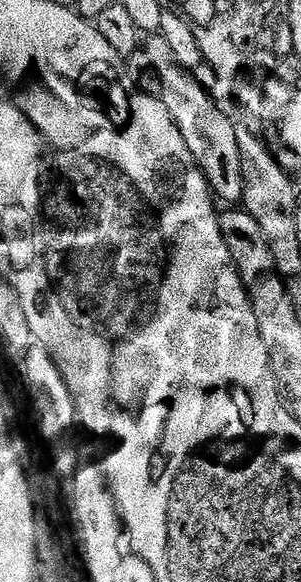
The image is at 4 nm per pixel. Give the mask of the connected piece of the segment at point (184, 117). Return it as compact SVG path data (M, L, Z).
M148 36L145 51L149 55L149 63L153 63L159 76L159 93L163 106L169 111L177 131L181 131L181 139L185 139L189 155L193 155L197 167L205 175L207 186L222 204L224 201L224 206L238 206L243 199L243 176L241 159L237 151L237 137L233 135L229 119L221 115L210 92L199 86L192 74L175 61L173 51L169 49L169 44L163 37Z

